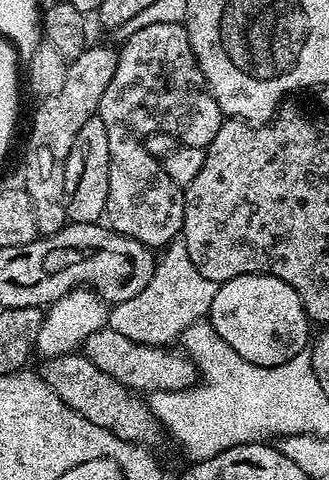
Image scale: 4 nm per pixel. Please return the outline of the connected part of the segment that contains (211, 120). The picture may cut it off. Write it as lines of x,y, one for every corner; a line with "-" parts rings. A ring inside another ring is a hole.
153,23
149,27
141,27
122,44
123,49
118,50
117,71
113,71
113,79
109,79
105,95
101,95
97,114
101,123
105,123
105,132
109,135
109,199
105,221
115,232
159,251
183,232
183,189
169,179
160,158
155,158
143,146
143,140
154,133
168,133
176,137
176,142
206,149
223,125
225,115
217,107
215,96
207,90
207,82
203,80
203,72
182,24

